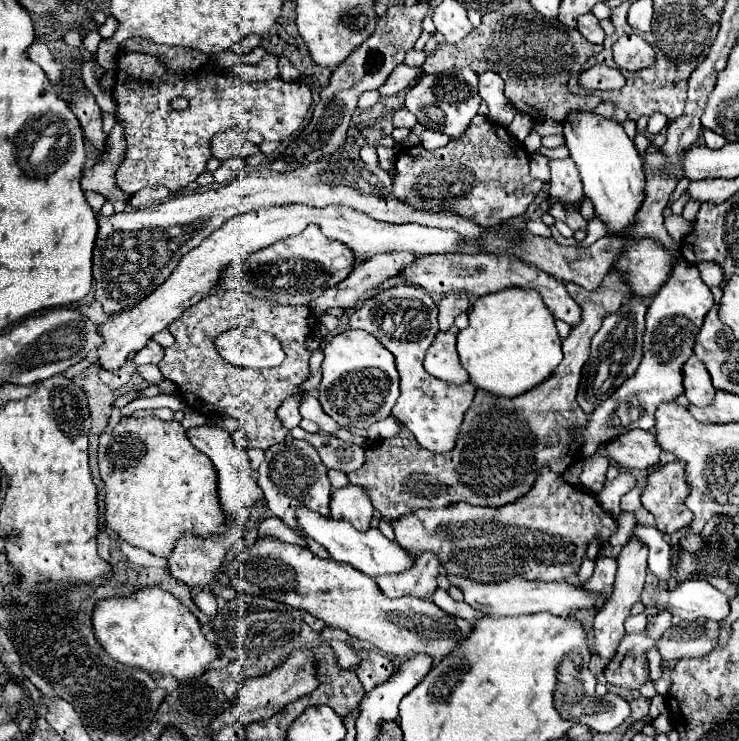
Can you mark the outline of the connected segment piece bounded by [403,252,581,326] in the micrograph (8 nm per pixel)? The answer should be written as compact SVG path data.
M449 252L449 254L431 254L431 256L421 256L411 268L403 268L403 274L407 282L417 284L429 292L435 294L447 294L447 292L469 292L469 294L493 294L499 290L507 288L523 288L523 290L535 290L541 294L545 306L555 314L555 318L567 322L567 324L577 324L581 310L573 302L573 298L567 294L565 286L555 280L553 276L541 272L539 268L525 264L521 260L515 260L513 256L499 256L499 254L459 254L459 252Z

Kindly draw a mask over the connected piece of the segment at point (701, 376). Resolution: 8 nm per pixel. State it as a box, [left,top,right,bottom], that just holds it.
[681,356,715,406]

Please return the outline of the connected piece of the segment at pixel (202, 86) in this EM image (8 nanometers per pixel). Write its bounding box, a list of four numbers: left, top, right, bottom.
[113,50,313,194]

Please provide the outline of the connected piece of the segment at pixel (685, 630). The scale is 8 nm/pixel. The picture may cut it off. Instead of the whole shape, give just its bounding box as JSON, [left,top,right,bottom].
[659,620,719,662]

